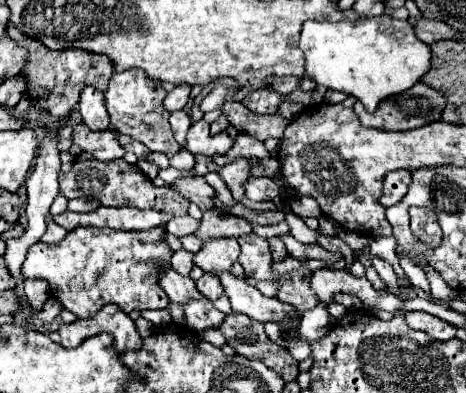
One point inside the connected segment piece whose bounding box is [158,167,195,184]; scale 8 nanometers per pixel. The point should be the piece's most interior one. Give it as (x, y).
(169, 175)

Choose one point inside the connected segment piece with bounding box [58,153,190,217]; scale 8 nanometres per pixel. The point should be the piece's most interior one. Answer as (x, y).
(117, 184)

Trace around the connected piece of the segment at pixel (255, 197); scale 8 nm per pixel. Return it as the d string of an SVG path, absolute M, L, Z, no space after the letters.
M266 176L249 177L244 189L246 197L255 202L273 200L281 193L275 181Z

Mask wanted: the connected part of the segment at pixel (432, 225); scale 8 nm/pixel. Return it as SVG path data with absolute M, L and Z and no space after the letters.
M411 207L409 209L410 228L414 235L421 238L425 245L428 242L428 247L436 247L436 245L440 245L440 239L442 239L442 231L440 231L436 214L429 210L428 222L425 212L421 209L418 207Z

